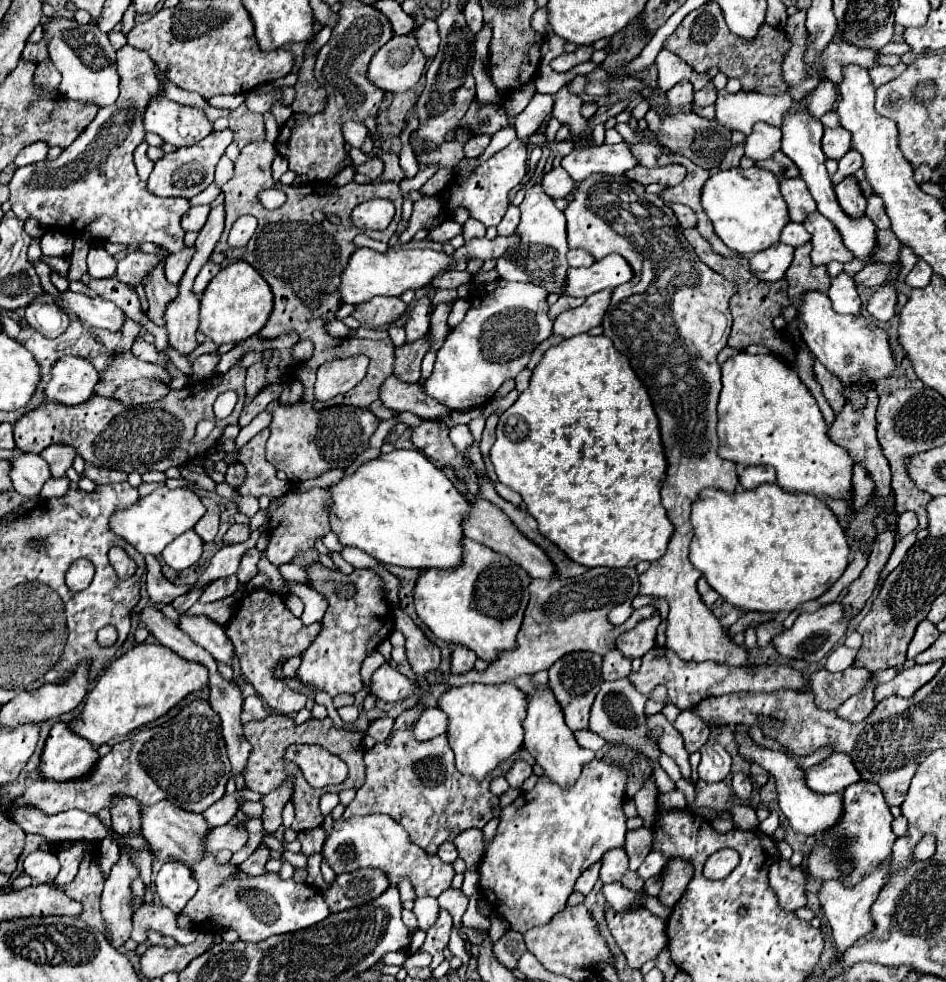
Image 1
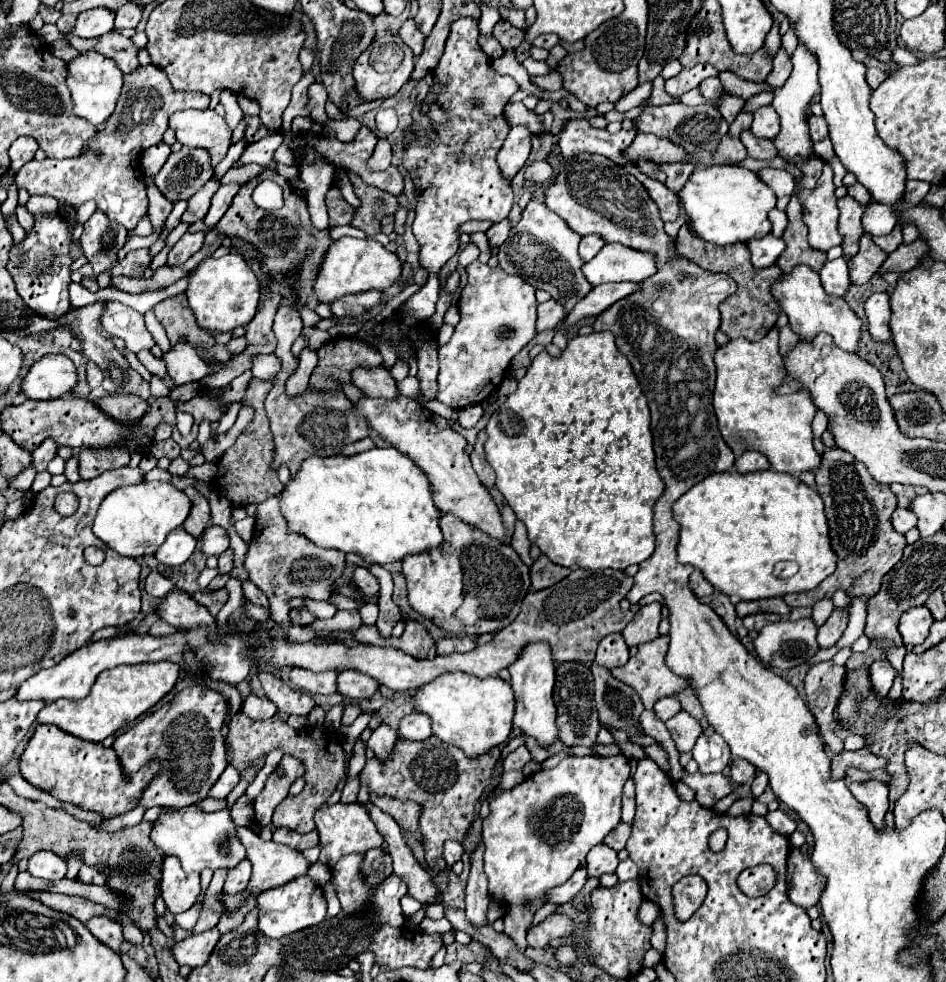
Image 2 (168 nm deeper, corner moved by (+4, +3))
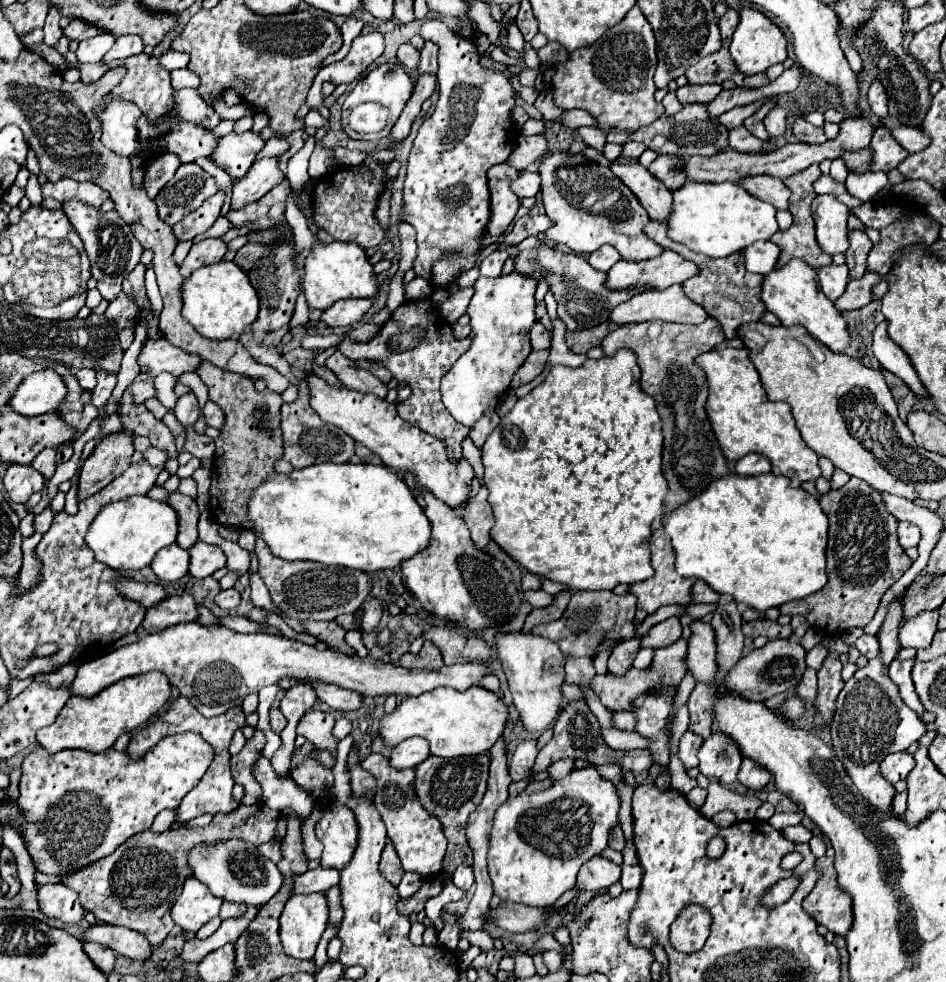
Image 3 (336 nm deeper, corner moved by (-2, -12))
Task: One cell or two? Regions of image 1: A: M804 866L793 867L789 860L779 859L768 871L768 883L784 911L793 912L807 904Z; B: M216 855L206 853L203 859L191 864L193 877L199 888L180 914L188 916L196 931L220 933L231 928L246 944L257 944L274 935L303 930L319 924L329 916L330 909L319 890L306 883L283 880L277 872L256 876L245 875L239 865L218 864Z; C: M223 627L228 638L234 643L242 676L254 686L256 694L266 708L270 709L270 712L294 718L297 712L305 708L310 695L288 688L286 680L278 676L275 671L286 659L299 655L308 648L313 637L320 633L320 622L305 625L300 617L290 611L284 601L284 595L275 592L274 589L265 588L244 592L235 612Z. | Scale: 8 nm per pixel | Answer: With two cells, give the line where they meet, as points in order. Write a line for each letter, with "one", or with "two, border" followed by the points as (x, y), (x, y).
A: one
B: one
C: one

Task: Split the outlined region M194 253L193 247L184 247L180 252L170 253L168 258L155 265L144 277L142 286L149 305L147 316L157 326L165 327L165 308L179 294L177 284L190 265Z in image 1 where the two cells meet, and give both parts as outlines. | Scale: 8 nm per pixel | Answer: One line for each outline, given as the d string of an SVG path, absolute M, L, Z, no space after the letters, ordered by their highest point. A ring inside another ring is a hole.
M184 247L182 251L170 253L168 258L162 260L164 264L165 278L171 284L177 285L182 279L182 275L190 265L195 249L193 247Z
M164 264L155 265L147 273L142 281L144 292L148 301L147 316L149 321L154 322L157 326L165 327L164 312L171 300L176 299L179 294L178 286L171 284L165 278Z

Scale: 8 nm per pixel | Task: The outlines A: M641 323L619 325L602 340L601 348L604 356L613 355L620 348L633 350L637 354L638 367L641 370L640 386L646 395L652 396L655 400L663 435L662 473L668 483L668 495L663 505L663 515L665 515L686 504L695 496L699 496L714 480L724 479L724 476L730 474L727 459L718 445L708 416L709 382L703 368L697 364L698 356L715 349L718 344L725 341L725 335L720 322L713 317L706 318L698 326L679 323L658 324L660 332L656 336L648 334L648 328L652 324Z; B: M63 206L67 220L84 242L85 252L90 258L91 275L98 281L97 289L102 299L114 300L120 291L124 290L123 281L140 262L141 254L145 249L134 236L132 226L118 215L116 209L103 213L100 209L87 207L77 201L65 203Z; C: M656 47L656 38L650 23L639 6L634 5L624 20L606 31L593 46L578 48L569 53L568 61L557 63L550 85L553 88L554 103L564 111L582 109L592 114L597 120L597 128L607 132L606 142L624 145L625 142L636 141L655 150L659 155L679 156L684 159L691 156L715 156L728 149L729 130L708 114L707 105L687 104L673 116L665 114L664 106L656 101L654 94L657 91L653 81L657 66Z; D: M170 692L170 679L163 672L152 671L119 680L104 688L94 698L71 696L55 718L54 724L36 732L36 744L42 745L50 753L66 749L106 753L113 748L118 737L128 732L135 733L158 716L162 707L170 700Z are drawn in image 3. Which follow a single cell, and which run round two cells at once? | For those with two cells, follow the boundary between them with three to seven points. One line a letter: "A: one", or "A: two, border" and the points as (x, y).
A: one
B: one
C: two, border (664, 114), (636, 129), (612, 128), (607, 133)
D: one

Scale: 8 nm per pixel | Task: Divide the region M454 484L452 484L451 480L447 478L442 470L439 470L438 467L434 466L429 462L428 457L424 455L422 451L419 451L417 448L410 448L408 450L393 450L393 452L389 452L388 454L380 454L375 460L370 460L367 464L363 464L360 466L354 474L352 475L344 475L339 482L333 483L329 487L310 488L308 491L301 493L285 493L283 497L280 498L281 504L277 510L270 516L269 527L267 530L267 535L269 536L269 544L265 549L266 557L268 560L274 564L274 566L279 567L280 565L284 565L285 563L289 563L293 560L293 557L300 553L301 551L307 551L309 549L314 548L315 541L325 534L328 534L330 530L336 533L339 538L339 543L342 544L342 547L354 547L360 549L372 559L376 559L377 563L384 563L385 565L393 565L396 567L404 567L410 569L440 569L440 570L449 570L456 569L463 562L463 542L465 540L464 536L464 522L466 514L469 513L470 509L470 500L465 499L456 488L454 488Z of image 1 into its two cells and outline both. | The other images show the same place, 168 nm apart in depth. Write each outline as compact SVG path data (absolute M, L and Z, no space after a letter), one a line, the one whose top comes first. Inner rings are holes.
M410 448L408 450L393 450L388 454L380 454L375 460L370 460L367 464L360 466L354 474L344 475L339 482L333 483L329 486L331 489L331 506L329 510L329 523L331 526L331 531L336 533L339 538L339 543L342 547L354 547L360 549L372 559L376 559L377 563L384 563L385 565L393 565L396 567L404 567L410 569L440 569L449 570L456 569L463 562L463 542L465 540L464 536L464 522L466 514L469 513L470 500L465 499L452 484L451 480L447 478L442 470L434 466L429 462L428 457L424 455L422 451L417 448Z
M313 487L301 493L289 492L280 501L279 508L270 516L267 530L270 543L264 552L268 560L277 567L291 562L297 553L314 548L314 542L330 532L331 489Z

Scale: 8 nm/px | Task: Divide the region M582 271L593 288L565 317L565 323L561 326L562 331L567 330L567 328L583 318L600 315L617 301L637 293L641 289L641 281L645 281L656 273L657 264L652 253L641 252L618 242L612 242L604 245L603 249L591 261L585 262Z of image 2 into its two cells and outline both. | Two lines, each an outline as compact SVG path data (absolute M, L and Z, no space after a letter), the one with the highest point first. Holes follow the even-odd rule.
M612 242L604 245L596 257L582 266L583 275L593 287L603 283L641 282L657 271L656 258L652 253Z
M624 281L603 283L593 287L586 297L575 305L572 312L565 317L565 323L562 324L561 330L565 331L571 325L581 319L589 316L598 316L605 309L614 305L617 301L632 296L641 289L641 282Z

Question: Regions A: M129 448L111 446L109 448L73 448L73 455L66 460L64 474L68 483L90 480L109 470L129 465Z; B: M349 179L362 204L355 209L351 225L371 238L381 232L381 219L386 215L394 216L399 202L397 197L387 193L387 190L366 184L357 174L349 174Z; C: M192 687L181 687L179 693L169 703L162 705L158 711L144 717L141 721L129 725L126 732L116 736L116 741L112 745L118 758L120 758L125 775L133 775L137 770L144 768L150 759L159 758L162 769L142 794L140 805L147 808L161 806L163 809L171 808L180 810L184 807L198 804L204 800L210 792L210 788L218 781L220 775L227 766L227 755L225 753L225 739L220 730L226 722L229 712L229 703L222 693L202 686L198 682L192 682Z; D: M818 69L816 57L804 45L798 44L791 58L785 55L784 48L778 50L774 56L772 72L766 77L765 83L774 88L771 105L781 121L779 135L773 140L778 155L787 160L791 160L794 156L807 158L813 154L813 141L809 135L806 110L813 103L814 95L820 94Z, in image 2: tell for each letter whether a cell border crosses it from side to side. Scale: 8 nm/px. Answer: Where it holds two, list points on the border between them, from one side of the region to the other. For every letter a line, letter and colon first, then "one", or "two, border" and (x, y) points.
A: two, border (80, 449), (78, 452), (77, 470), (81, 479)
B: one
C: one
D: two, border (791, 58), (792, 69), (789, 76), (782, 85), (774, 89)

